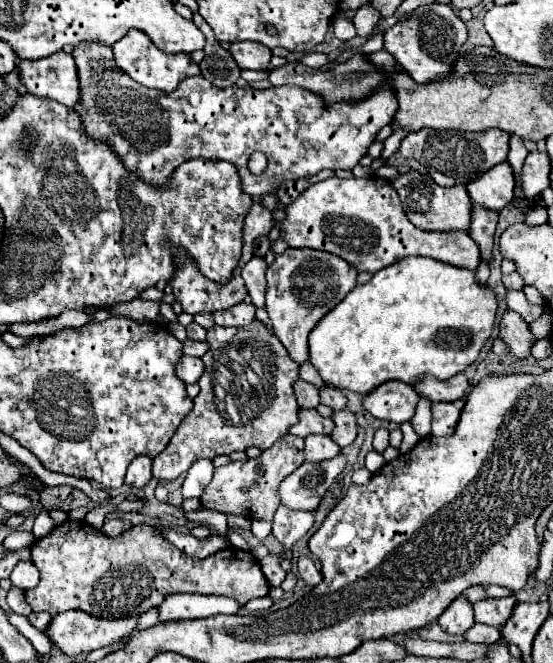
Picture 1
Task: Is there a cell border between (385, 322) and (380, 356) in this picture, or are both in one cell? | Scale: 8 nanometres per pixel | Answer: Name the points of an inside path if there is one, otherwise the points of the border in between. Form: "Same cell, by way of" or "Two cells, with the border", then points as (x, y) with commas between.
Same cell, by way of (377, 339)

